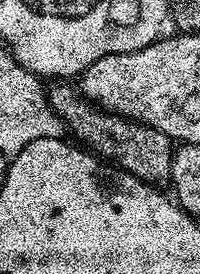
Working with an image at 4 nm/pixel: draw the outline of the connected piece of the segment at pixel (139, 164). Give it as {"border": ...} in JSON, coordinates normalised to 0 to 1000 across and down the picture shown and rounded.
{"border":[[[290,299],[240,347],[260,401],[330,456],[345,493],[375,515],[405,518],[445,551],[580,595],[635,642],[675,642],[725,672],[810,679],[850,653],[860,562],[880,536],[875,515],[840,507],[800,474],[710,453],[690,438],[645,438],[630,423],[585,423],[575,409],[520,409],[475,387],[365,303]]]}

